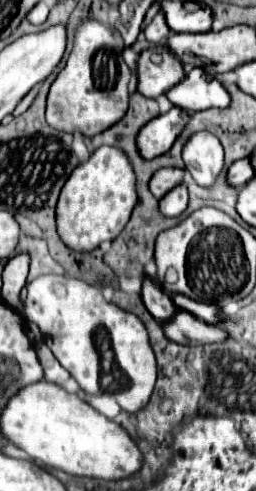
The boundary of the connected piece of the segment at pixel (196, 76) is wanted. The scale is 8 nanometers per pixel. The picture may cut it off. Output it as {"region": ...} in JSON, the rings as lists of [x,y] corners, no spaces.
{"region":[[[201,67],[187,71],[185,79],[167,91],[167,97],[175,107],[187,111],[225,109],[227,105],[231,105],[231,95],[223,87],[223,83]]]}

